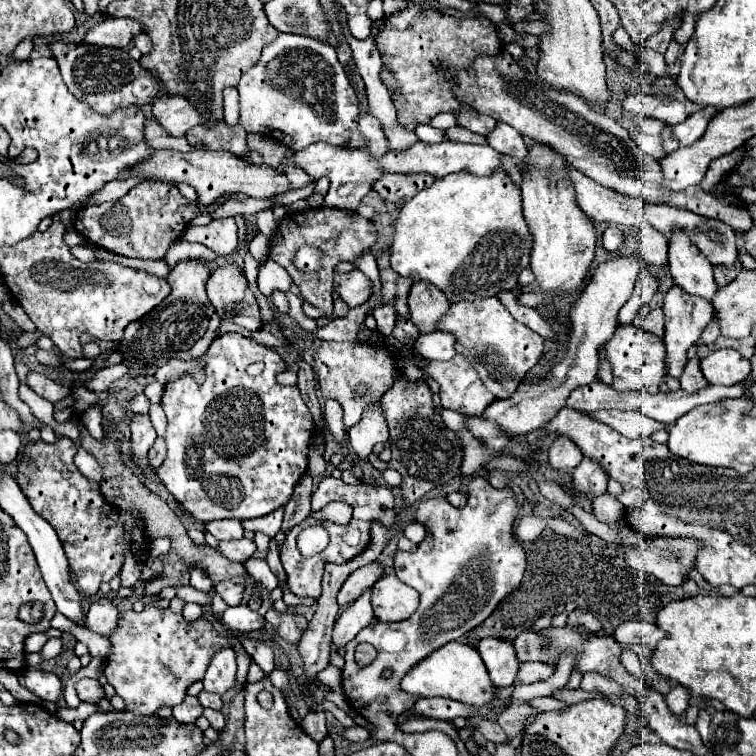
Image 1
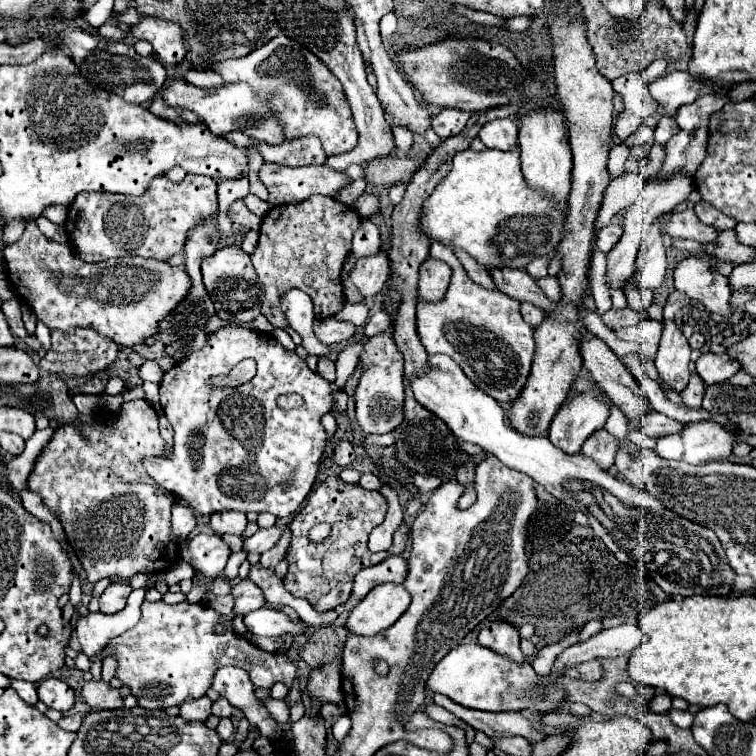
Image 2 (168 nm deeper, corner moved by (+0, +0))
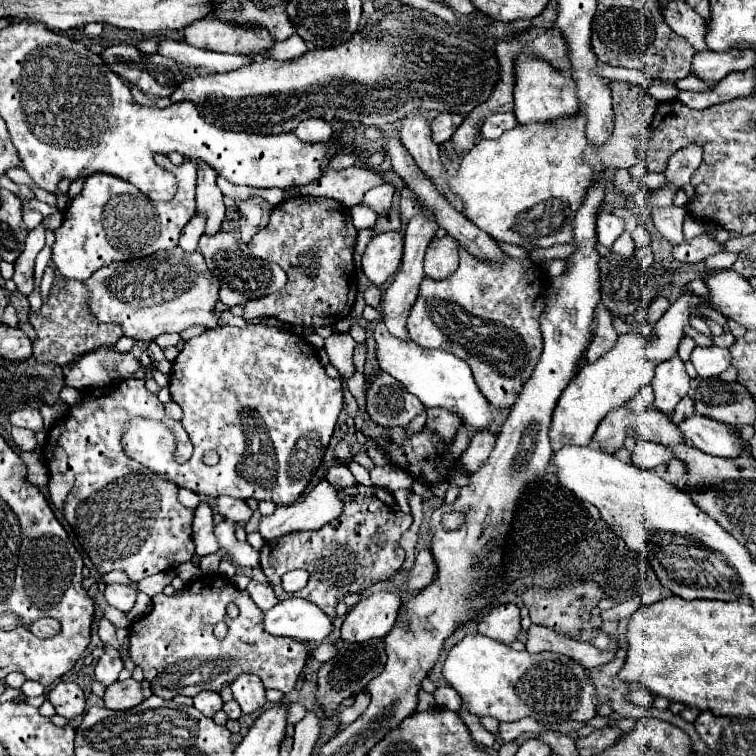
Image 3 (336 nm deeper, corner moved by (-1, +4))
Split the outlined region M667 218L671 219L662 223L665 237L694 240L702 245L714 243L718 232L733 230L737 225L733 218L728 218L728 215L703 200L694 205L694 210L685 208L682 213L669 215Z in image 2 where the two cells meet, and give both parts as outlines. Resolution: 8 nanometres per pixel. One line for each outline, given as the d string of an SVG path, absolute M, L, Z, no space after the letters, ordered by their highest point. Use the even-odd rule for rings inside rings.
M703 200L694 205L694 212L703 224L713 227L718 232L733 230L737 225L733 218L728 218L728 215L724 215L721 211L714 209L710 203L706 203Z
M685 208L682 213L669 215L669 221L662 223L665 237L680 237L685 240L694 240L702 245L714 243L718 231L703 224L694 210Z

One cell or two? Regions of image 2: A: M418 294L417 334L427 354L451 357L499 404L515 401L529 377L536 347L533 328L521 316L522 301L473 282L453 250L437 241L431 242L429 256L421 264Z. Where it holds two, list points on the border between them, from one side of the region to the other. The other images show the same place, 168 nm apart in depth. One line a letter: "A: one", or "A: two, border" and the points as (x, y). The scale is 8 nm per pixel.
A: two, border (429, 256), (444, 260), (451, 269), (451, 275), (448, 286), (439, 300), (418, 300)

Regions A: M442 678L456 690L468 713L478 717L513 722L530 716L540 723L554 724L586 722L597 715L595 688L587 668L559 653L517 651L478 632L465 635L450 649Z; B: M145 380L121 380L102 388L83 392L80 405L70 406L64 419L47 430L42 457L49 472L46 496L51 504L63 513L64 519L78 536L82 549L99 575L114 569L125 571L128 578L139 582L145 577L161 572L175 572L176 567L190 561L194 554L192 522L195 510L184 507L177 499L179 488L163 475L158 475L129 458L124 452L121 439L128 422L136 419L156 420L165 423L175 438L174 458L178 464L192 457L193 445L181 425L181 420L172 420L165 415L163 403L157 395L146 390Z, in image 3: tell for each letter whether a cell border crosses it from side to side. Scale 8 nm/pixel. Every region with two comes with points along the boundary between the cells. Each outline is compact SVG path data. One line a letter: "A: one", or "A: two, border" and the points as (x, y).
A: one
B: one

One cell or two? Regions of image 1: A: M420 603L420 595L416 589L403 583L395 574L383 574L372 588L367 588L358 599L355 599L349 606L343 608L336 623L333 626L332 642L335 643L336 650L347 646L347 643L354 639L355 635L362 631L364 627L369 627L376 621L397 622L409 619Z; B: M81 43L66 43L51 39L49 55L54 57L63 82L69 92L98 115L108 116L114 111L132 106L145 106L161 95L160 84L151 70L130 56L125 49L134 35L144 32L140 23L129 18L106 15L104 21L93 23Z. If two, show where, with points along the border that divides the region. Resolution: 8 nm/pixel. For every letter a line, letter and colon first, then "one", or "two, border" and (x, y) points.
A: two, border (372, 588), (371, 605), (376, 620)
B: two, border (81, 43), (103, 46), (124, 48)

